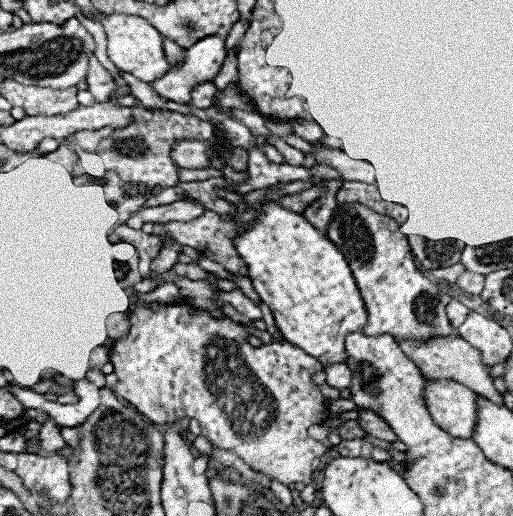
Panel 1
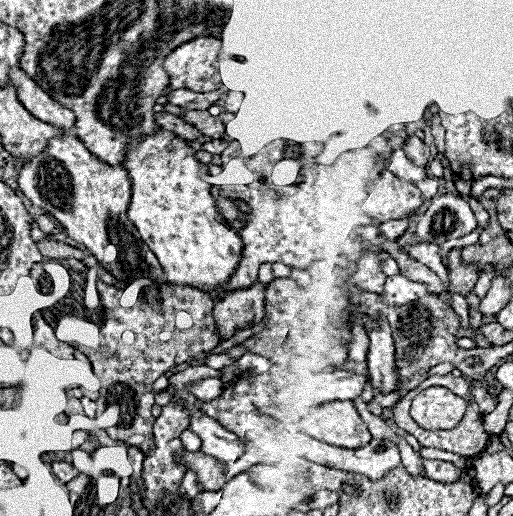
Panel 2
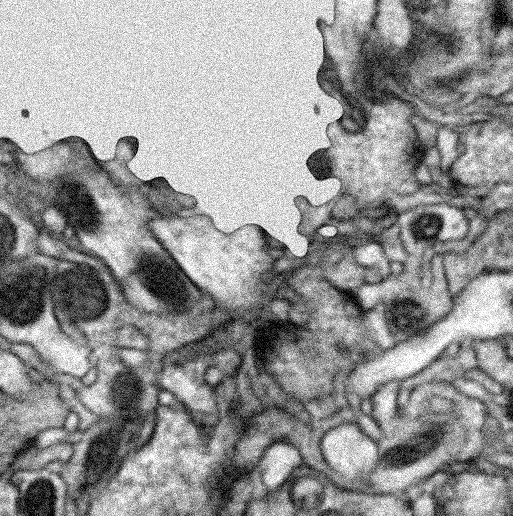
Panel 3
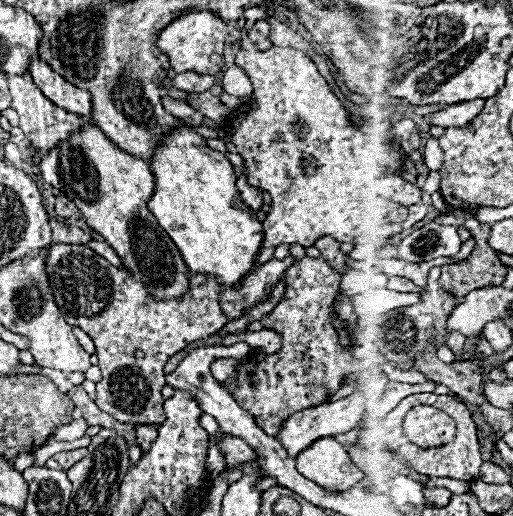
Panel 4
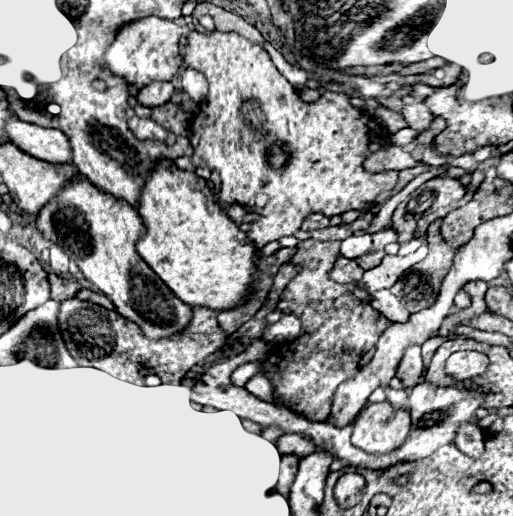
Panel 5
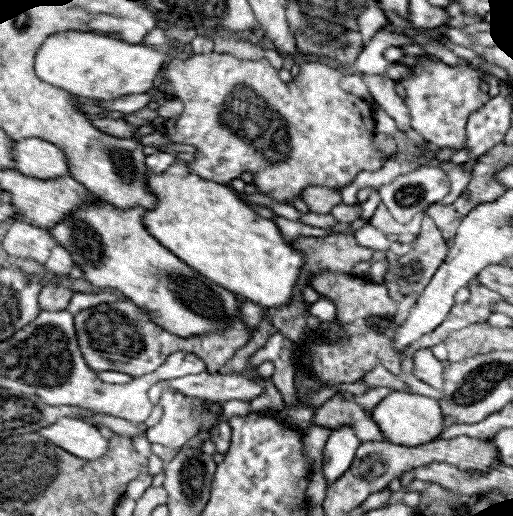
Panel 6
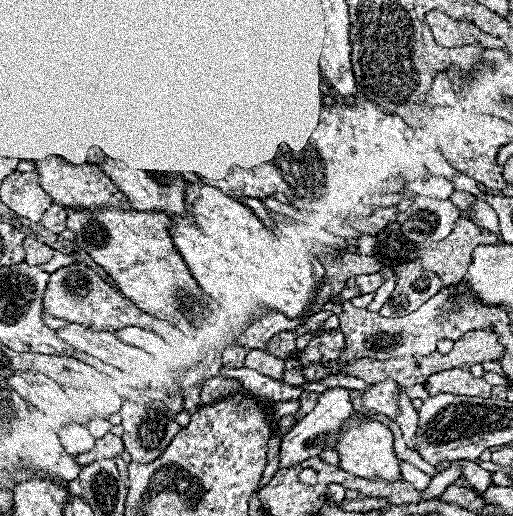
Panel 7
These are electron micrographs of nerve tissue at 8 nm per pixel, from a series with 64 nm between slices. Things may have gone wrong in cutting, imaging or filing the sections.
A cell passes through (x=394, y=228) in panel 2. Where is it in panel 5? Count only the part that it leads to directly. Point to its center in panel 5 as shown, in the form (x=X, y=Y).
(x=364, y=222)

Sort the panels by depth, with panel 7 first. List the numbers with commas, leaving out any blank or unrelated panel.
7, 1, 6, 3, 5, 4, 2

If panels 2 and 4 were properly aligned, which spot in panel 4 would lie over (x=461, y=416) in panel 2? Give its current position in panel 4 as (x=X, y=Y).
(x=454, y=440)

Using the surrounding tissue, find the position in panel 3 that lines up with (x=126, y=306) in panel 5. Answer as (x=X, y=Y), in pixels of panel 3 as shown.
(x=126, y=273)

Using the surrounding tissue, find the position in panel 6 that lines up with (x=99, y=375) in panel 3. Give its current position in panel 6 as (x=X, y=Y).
(x=163, y=412)

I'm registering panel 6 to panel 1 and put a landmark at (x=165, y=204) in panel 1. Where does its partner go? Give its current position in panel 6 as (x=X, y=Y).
(x=379, y=266)

